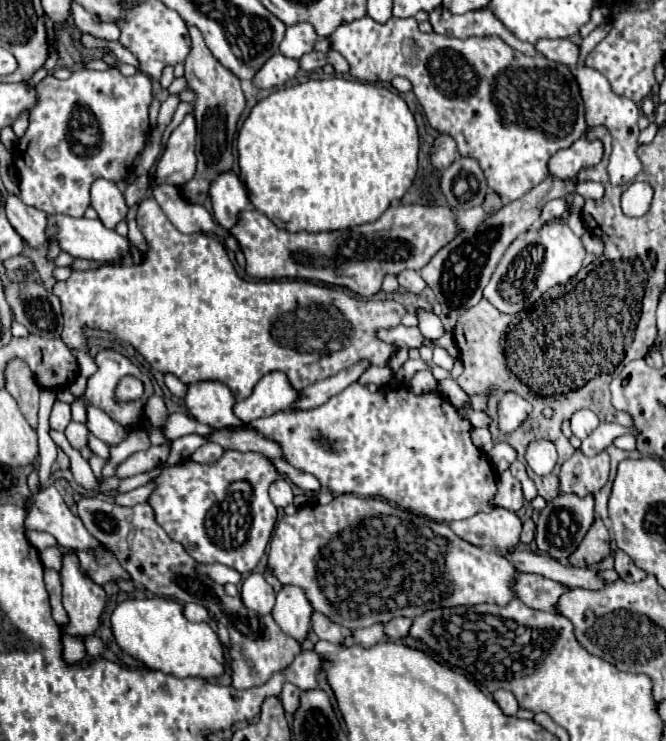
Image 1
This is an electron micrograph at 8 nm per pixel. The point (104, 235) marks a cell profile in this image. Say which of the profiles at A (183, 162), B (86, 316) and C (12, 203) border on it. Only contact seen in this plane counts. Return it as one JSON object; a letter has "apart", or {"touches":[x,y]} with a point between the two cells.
{"A":"apart","B":{"touches":[112,262]},"C":{"touches":[44,229]}}

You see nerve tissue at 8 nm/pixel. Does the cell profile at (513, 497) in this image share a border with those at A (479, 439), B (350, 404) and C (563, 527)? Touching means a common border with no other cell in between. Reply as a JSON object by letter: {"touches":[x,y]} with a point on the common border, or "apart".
{"A":"apart","B":{"touches":[494,493]},"C":"apart"}

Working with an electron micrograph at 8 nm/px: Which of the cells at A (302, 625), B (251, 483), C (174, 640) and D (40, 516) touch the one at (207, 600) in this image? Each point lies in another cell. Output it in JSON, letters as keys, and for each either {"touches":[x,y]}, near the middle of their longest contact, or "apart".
{"A":{"touches":[283,630]},"B":{"touches":[168,535]},"C":{"touches":[168,597]},"D":{"touches":[87,529]}}

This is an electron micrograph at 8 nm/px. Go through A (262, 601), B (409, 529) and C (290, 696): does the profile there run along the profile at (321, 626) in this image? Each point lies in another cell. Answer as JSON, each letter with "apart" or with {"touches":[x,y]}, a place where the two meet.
{"A":"apart","B":{"touches":[330,620]},"C":"apart"}

